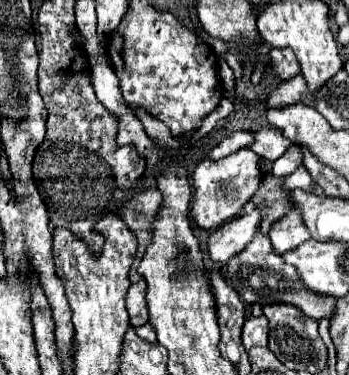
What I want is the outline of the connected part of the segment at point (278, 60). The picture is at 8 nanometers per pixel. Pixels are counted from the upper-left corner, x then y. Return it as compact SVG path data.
M273 48L269 52L269 62L271 62L275 74L283 80L289 80L299 74L299 64L297 64L297 58L291 48Z

